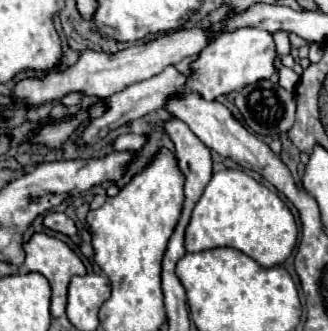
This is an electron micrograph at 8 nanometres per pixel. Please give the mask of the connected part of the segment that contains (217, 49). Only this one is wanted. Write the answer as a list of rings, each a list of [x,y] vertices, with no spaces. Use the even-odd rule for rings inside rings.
[[[244,27],[234,33],[224,33],[214,43],[210,43],[190,65],[192,73],[188,77],[188,87],[192,91],[198,91],[202,99],[214,101],[220,95],[240,91],[242,87],[256,83],[260,79],[270,79],[276,73],[276,67],[274,67],[276,59],[278,59],[278,53],[270,31]]]

